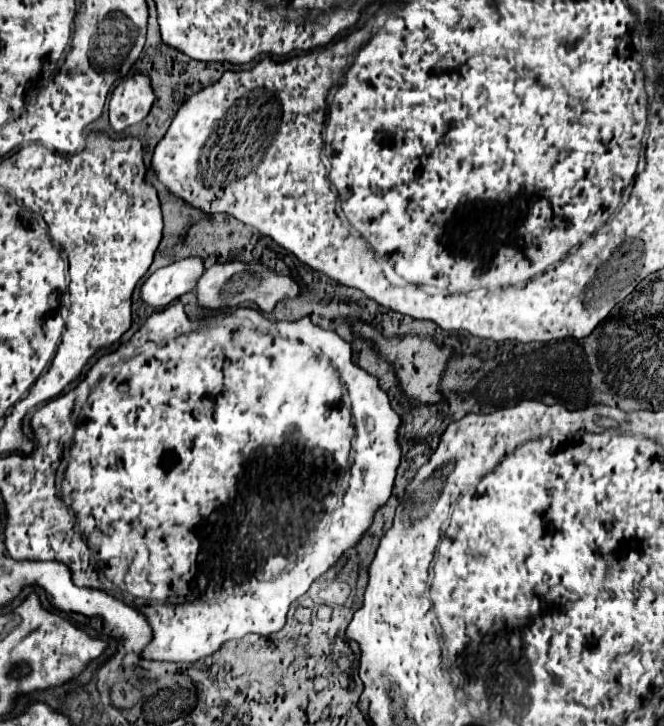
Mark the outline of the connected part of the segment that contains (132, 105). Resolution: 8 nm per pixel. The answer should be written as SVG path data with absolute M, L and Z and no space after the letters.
M134 72L124 78L112 92L110 100L110 124L116 132L126 130L130 124L142 122L154 102L154 90L150 78L142 72Z

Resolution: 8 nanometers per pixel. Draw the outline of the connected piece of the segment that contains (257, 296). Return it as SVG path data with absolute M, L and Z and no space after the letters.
M234 260L234 262L210 266L198 280L196 294L198 294L200 306L204 308L216 310L216 308L232 308L242 302L254 302L262 312L270 314L280 300L296 298L300 294L300 286L290 276L284 276L272 268L266 268L260 262L246 264L246 262Z

